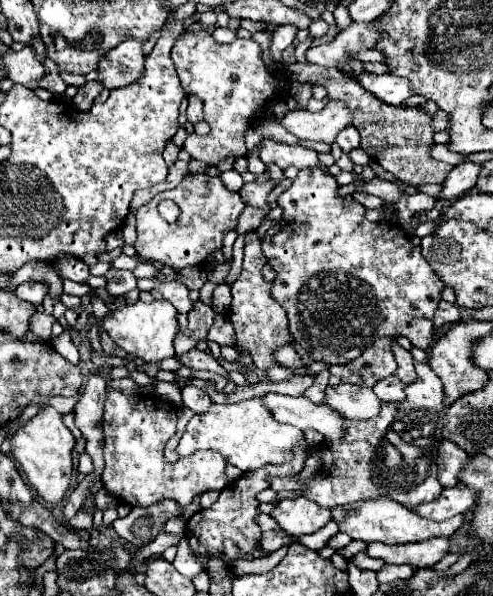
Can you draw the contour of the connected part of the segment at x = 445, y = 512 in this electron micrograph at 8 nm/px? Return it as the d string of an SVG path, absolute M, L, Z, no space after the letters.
M457 485L457 487L443 487L443 493L437 501L415 505L411 507L411 511L431 521L445 521L455 515L467 513L475 503L477 493L473 493L473 489L463 489L463 485Z

